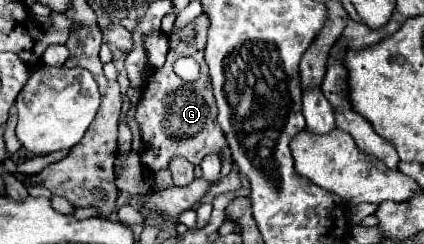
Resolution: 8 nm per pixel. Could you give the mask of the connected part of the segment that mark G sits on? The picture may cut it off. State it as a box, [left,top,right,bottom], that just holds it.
[135,40,227,172]

